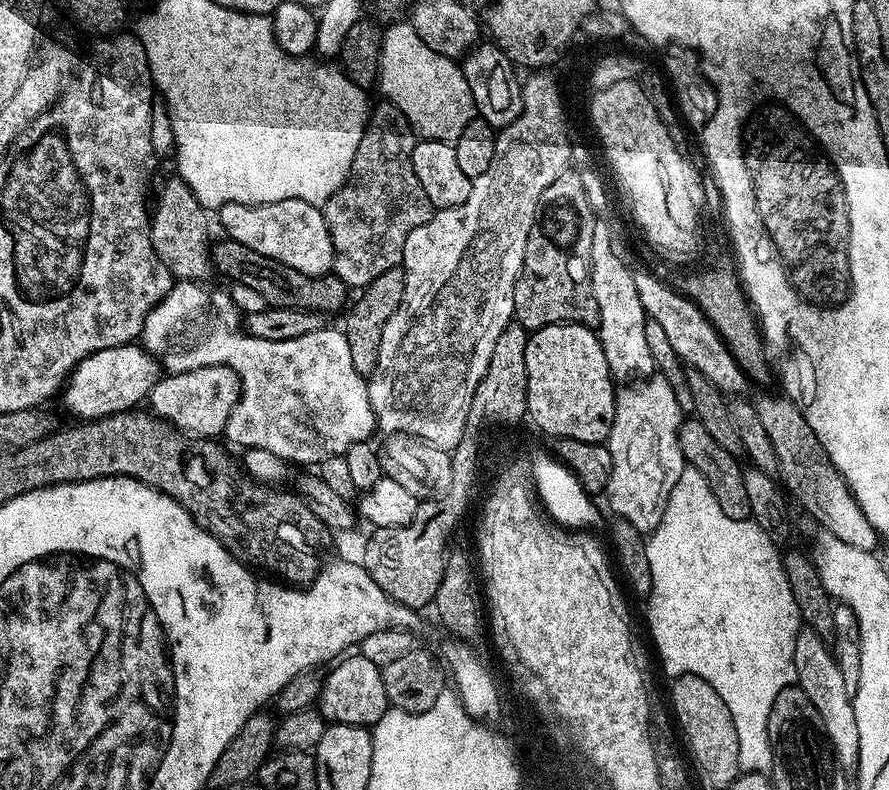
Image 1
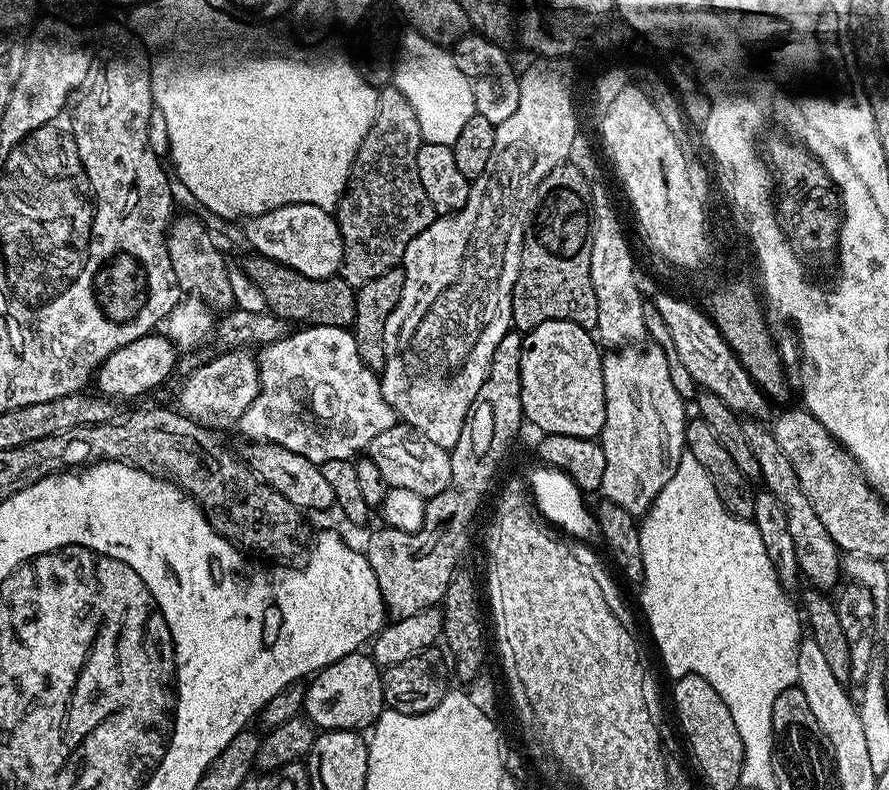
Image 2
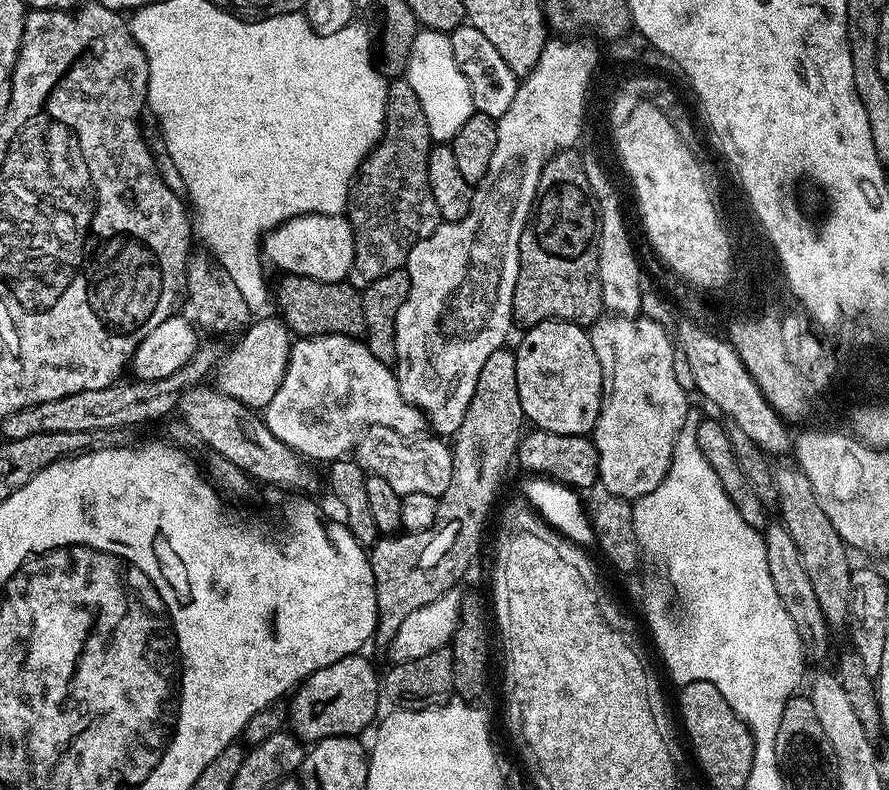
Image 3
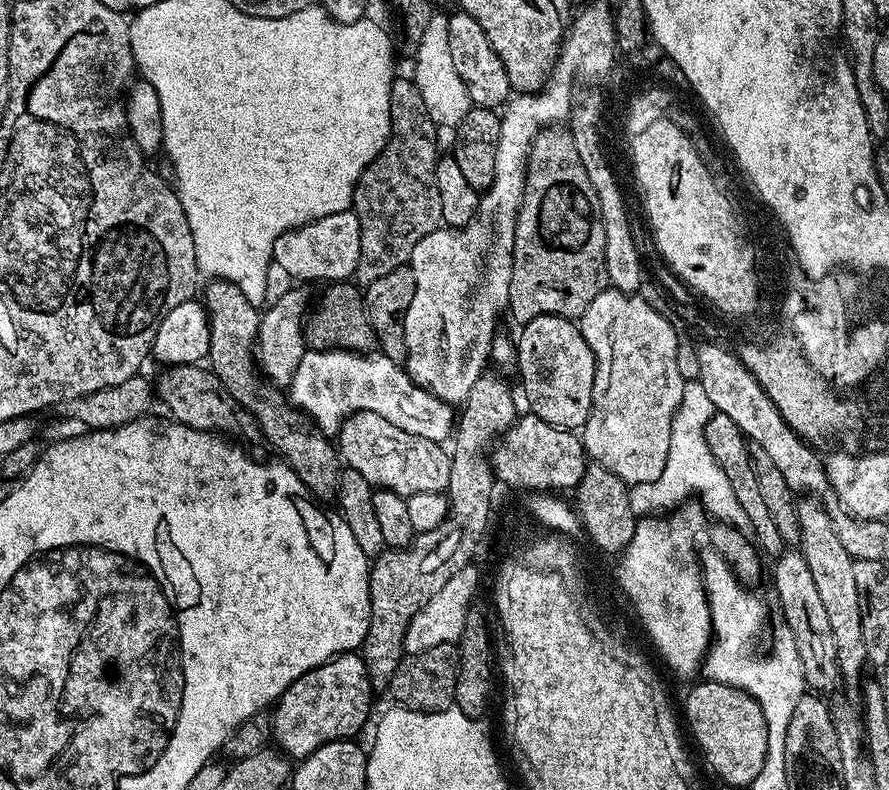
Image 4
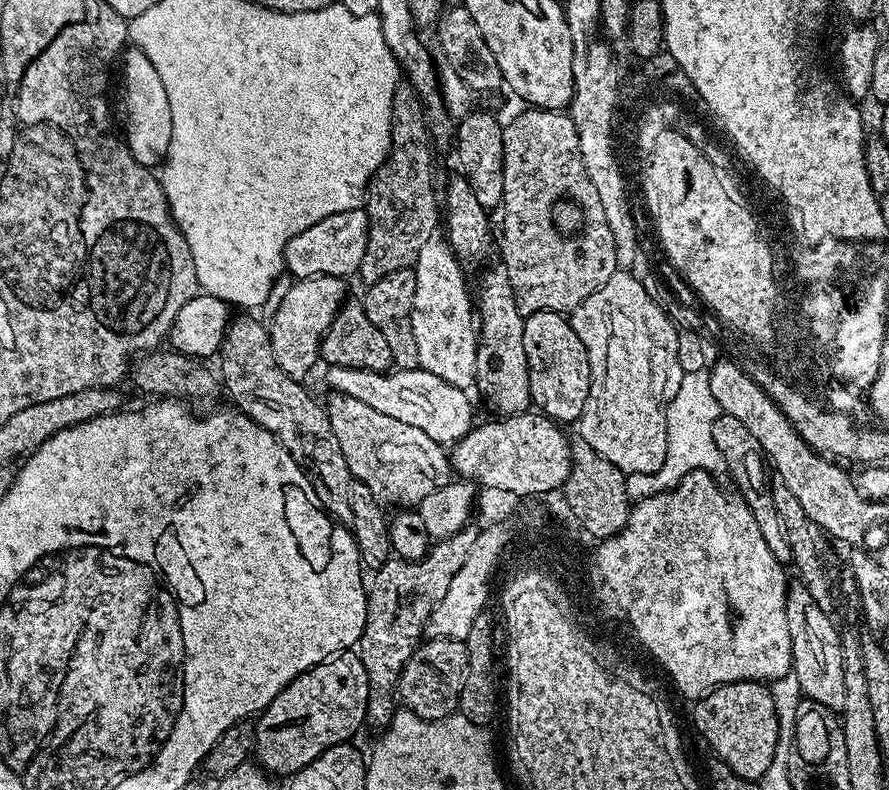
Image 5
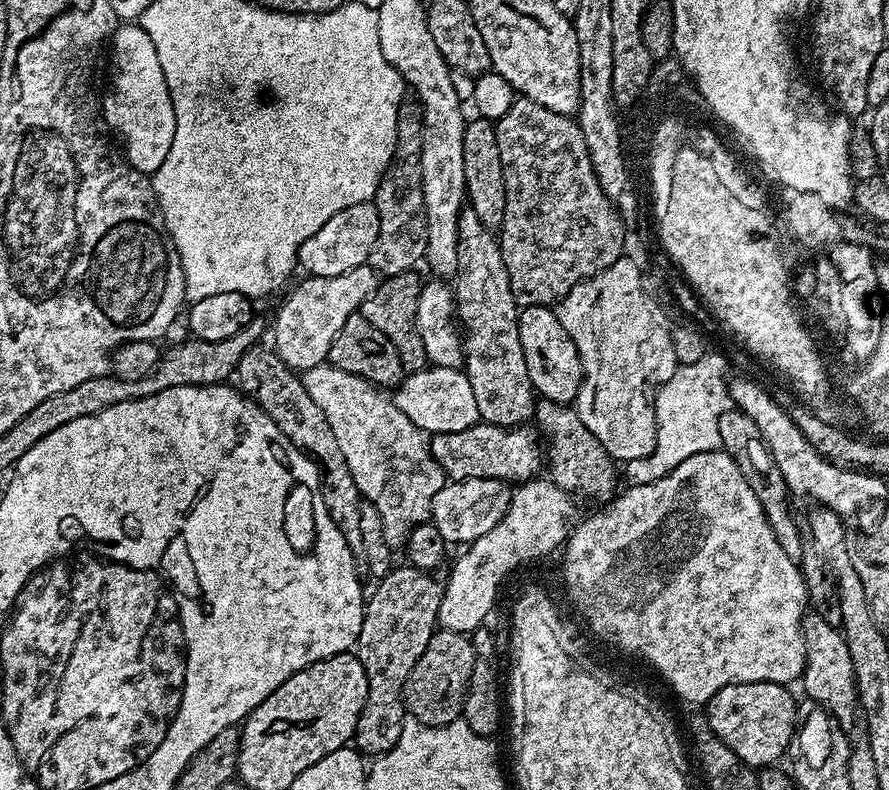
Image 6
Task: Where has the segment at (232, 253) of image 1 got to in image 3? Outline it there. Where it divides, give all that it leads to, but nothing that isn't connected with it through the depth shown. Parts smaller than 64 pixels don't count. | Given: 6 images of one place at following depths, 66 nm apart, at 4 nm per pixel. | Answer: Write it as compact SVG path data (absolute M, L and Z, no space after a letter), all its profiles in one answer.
M305 276L279 277L280 285L275 285L274 300L280 303L279 315L288 325L289 333L300 338L309 336L350 336L363 337L364 315L362 314L361 289L355 288L347 280L322 282L318 278Z

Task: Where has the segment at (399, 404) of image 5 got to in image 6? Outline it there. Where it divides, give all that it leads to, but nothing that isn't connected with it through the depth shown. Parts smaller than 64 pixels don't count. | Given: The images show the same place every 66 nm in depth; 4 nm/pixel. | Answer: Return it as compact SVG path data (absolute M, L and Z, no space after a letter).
M429 366L421 372L405 375L395 389L394 401L398 410L402 410L402 414L406 414L425 434L466 430L480 420L474 390L470 390L467 375L460 368Z

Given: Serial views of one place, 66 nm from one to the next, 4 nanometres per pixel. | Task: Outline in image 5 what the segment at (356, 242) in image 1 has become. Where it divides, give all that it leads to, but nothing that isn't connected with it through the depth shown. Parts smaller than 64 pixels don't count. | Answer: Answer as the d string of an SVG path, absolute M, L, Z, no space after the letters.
M397 84L392 103L390 150L366 189L368 241L358 273L365 285L386 278L393 270L412 268L422 246L437 235L442 212L438 207L438 188L432 185L432 147L434 141L428 131L428 119L424 117L423 100L411 84Z

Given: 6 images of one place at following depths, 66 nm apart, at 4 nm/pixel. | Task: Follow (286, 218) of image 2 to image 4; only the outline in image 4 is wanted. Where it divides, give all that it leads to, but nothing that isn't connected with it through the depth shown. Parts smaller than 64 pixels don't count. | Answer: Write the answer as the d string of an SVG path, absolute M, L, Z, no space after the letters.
M349 210L330 214L326 218L318 218L309 224L303 224L300 228L282 234L274 242L272 251L272 263L278 269L281 268L288 276L293 276L293 281L308 282L304 280L324 280L323 282L344 282L349 278L355 277L356 267L358 266L358 254L362 246L362 230L358 226L356 213Z

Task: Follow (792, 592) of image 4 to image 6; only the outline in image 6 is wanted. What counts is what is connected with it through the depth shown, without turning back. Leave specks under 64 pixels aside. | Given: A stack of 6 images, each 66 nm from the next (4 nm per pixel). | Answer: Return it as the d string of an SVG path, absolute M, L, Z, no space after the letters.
M809 611L802 622L806 662L802 685L804 692L815 707L823 708L841 724L851 725L852 715L857 715L856 683L854 682L854 662L850 662L850 650L846 650L844 634L839 628L830 626L817 612Z

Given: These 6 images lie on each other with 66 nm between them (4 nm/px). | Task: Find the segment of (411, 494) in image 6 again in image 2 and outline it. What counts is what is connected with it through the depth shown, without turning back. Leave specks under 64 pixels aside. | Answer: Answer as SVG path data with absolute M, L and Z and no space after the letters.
M403 422L382 430L382 434L378 434L369 442L366 452L372 457L374 466L382 470L382 478L388 485L402 490L414 490L414 494L425 498L442 494L452 477L449 449L430 442L430 438L414 431Z

